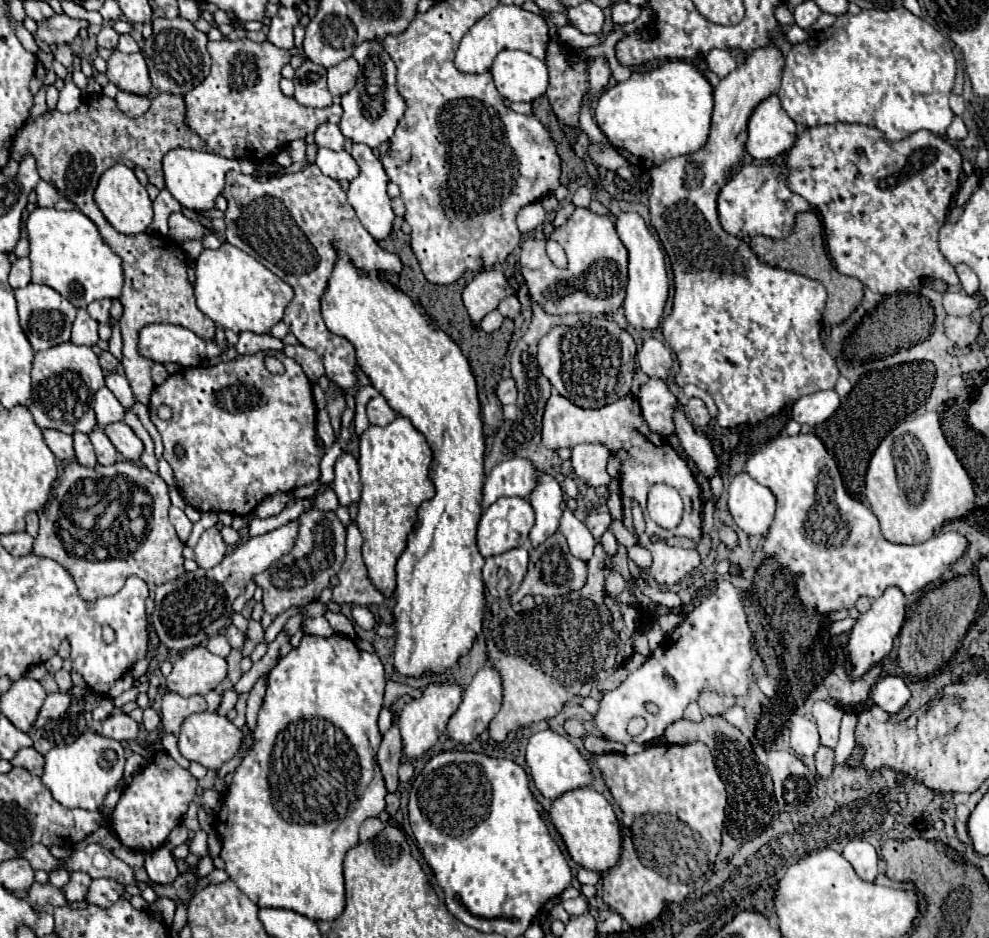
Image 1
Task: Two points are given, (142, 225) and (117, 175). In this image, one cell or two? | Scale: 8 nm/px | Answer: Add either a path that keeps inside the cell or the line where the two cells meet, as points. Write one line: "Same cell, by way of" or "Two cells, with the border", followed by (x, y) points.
Same cell, by way of (136, 225), (137, 212)

